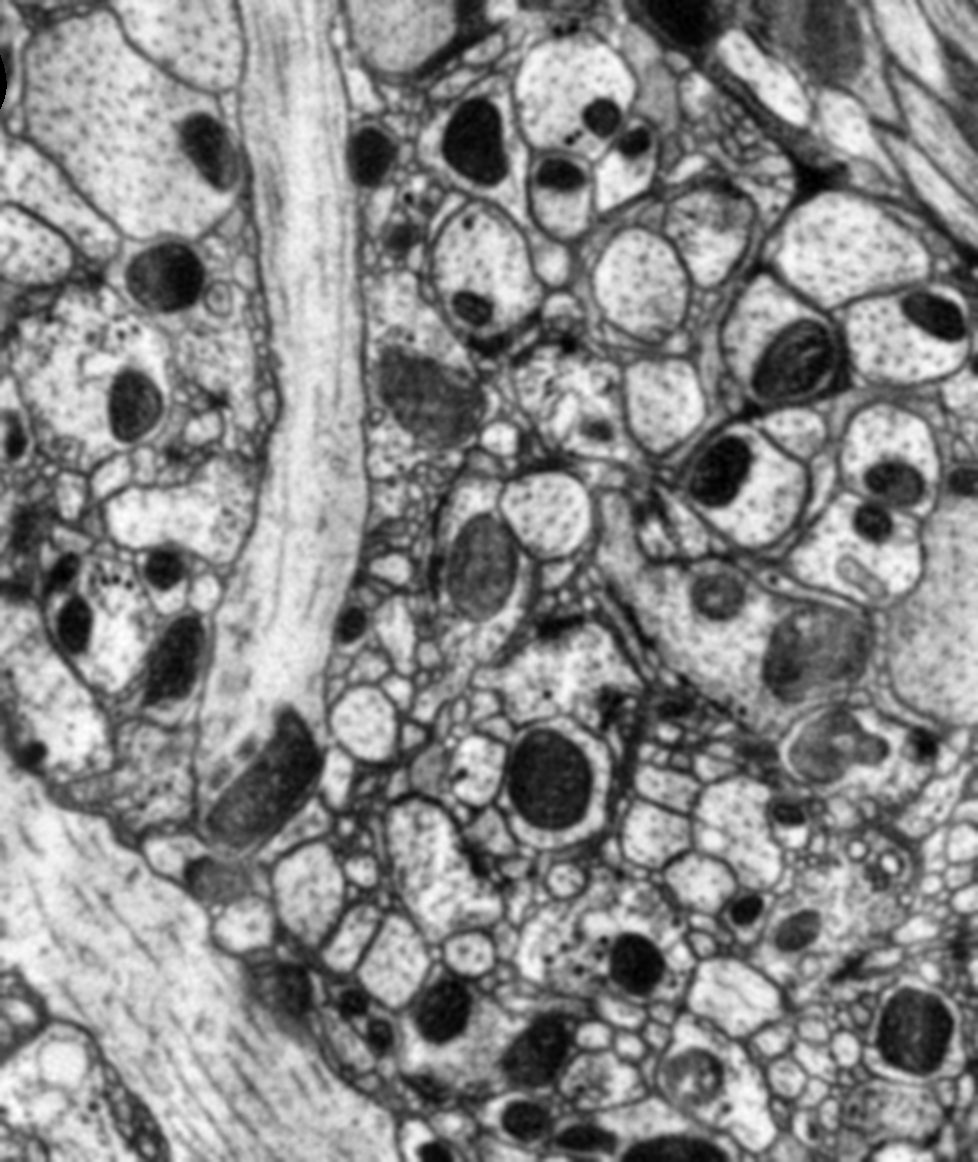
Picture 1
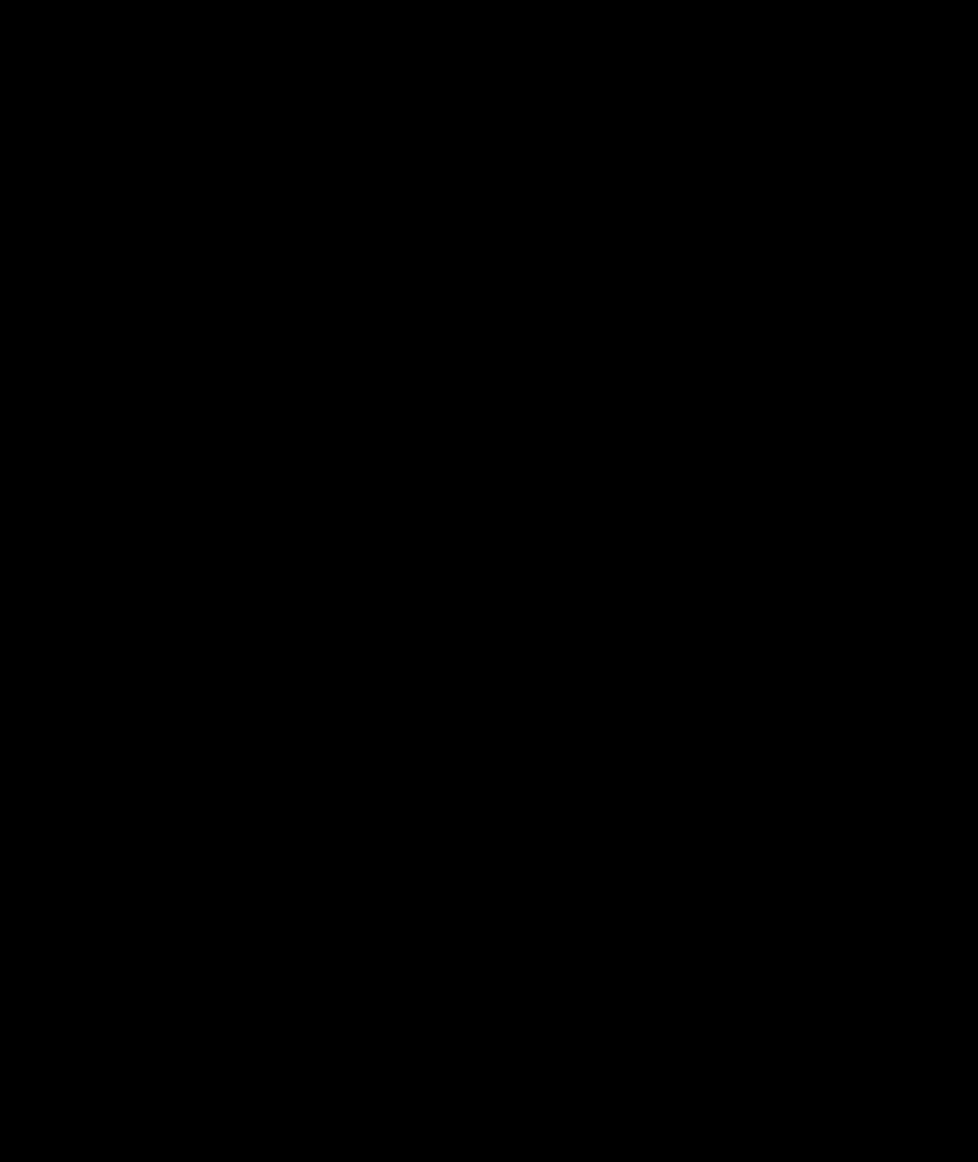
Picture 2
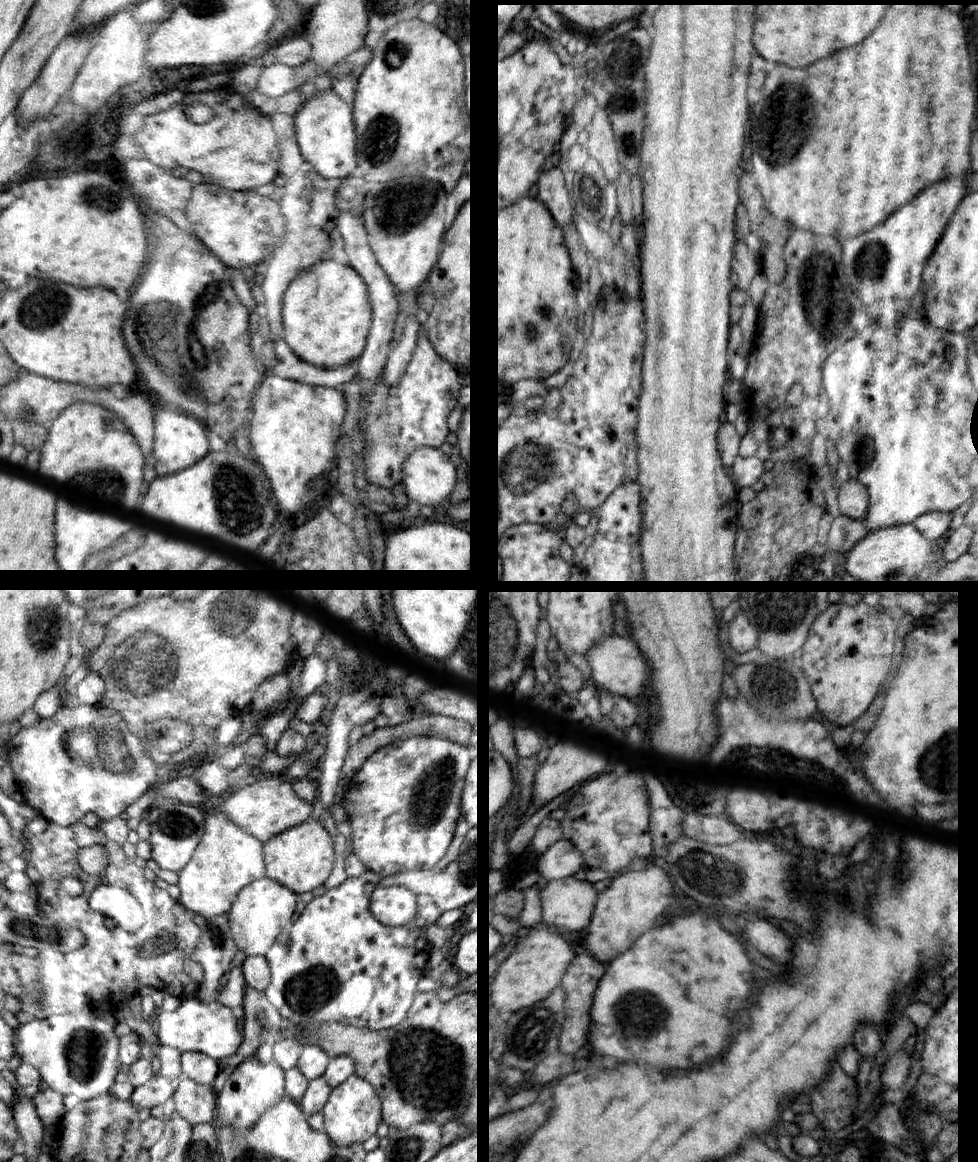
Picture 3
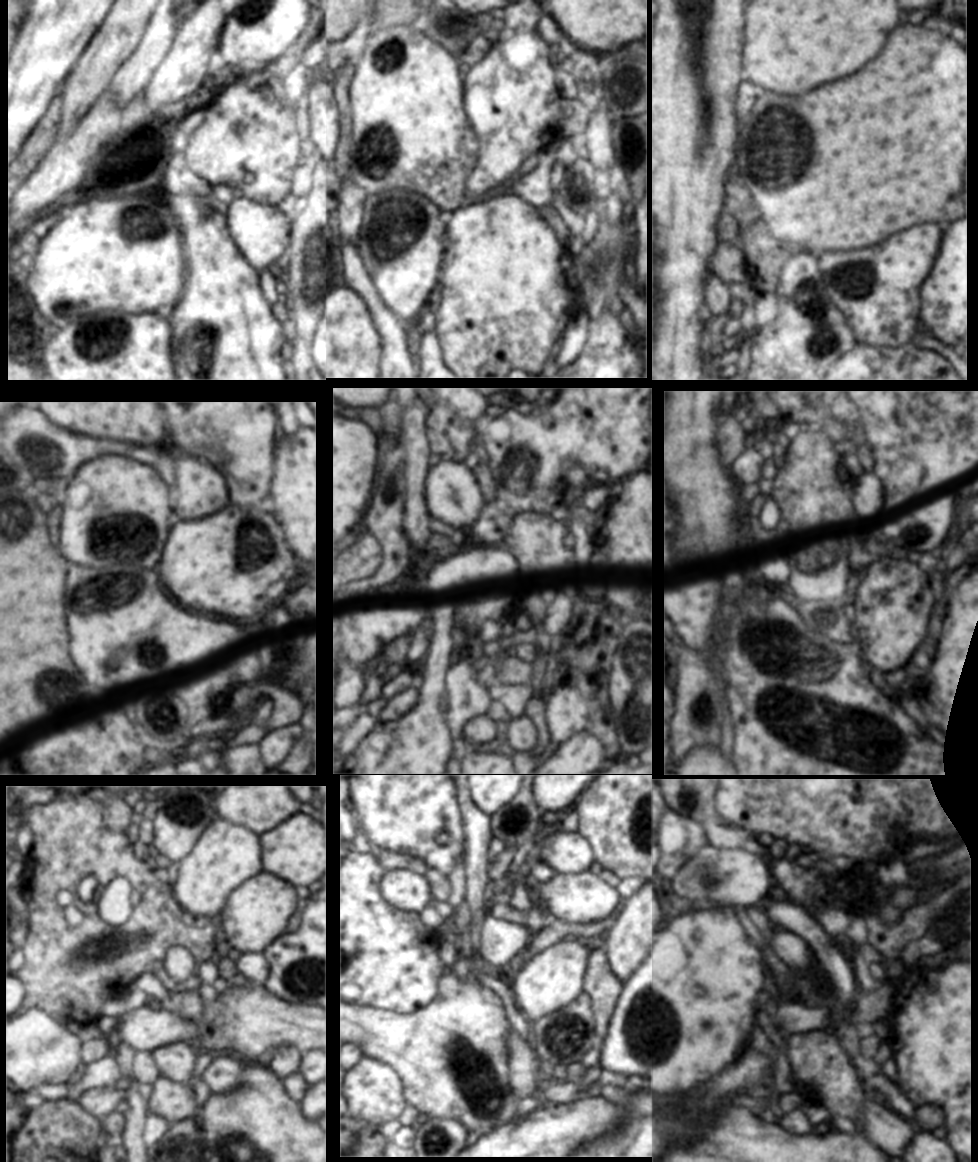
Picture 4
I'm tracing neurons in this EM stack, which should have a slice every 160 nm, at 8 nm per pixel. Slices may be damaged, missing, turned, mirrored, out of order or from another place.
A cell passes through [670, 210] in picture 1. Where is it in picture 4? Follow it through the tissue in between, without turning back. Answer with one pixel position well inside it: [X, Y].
[263, 232]

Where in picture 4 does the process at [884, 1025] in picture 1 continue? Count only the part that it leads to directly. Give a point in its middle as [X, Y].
[36, 1049]

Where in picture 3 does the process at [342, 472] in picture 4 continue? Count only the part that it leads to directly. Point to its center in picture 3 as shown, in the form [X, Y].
[293, 428]

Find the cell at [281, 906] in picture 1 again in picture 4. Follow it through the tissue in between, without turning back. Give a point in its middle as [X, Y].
[646, 916]

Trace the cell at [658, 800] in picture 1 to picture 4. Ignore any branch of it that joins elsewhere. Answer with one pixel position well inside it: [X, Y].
[259, 807]

